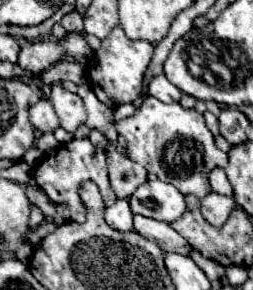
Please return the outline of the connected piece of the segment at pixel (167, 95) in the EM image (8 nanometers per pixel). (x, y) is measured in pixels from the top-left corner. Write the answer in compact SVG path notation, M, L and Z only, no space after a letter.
M159 75L159 77L155 77L151 81L149 95L159 99L159 101L163 101L163 103L173 103L173 101L179 101L183 93L165 75Z

